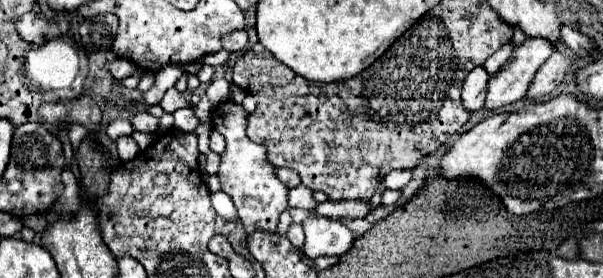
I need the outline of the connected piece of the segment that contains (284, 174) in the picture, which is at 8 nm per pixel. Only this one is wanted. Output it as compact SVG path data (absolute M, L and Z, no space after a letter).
M276 169L276 173L278 173L278 179L280 179L282 183L286 183L288 187L300 185L300 175L298 175L294 169Z

